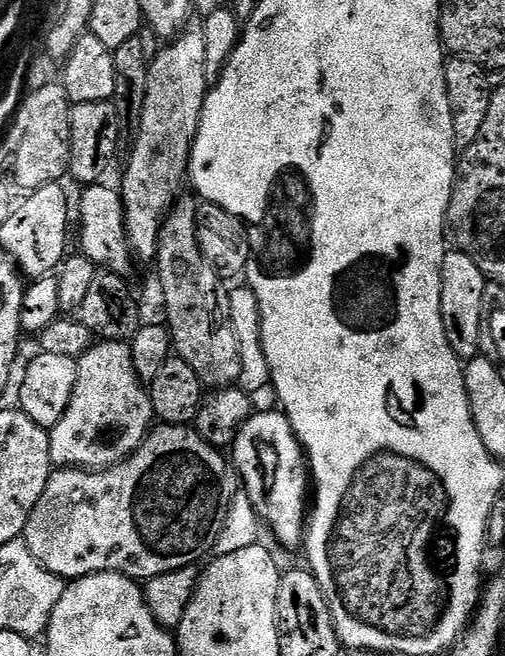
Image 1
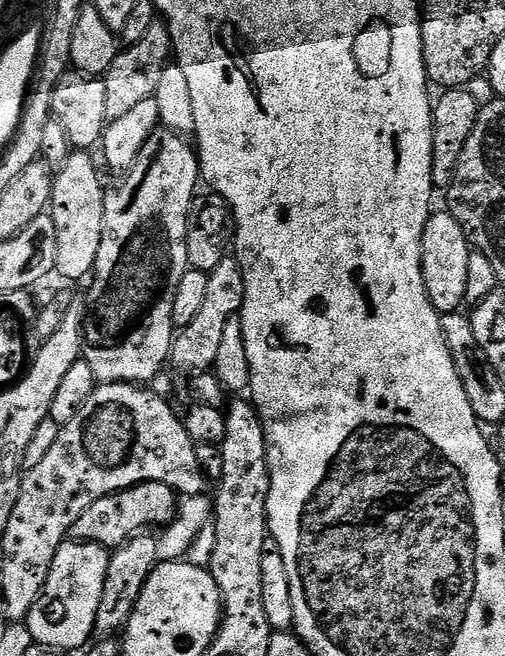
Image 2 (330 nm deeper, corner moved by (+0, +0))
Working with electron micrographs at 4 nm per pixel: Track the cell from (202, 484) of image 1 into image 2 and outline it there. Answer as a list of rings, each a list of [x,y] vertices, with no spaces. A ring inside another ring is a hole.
[[[146,484],[139,489],[140,496],[136,494],[117,494],[107,496],[90,506],[87,516],[82,520],[83,539],[91,540],[94,544],[100,544],[109,550],[123,547],[133,536],[139,536],[151,524],[167,526],[178,513],[178,493],[165,484]]]

